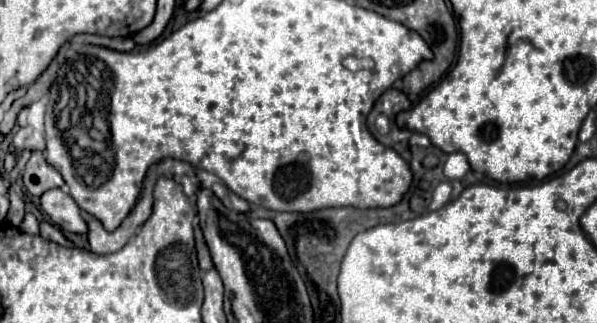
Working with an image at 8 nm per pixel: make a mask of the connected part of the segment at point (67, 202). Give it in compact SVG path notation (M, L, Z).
M50 189L42 195L42 209L50 215L50 219L70 233L86 233L88 225L82 217L80 207L74 203L74 199L62 191L62 189Z

